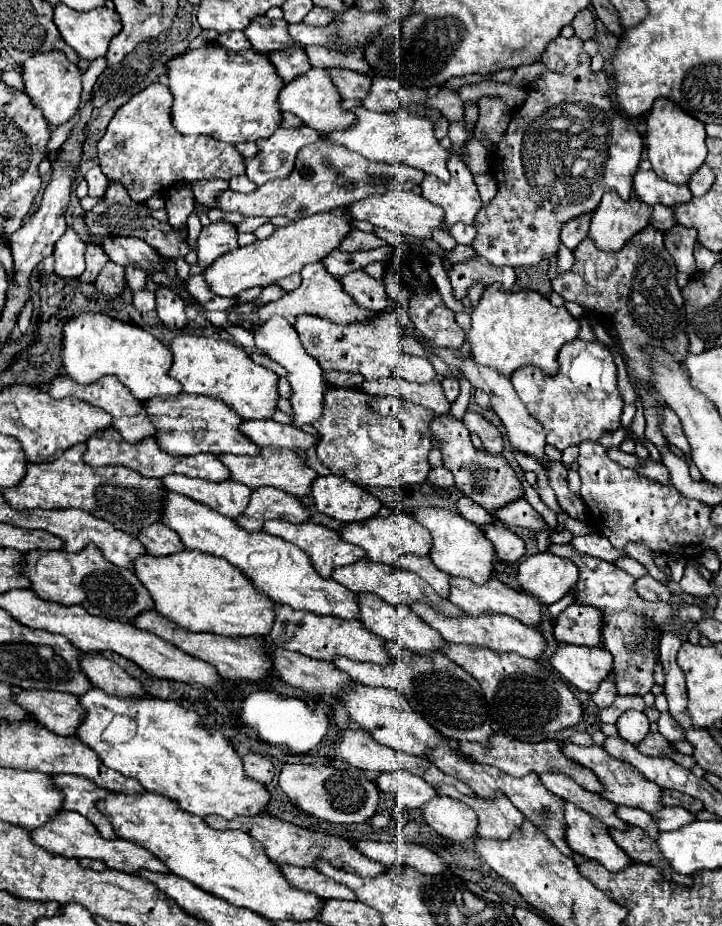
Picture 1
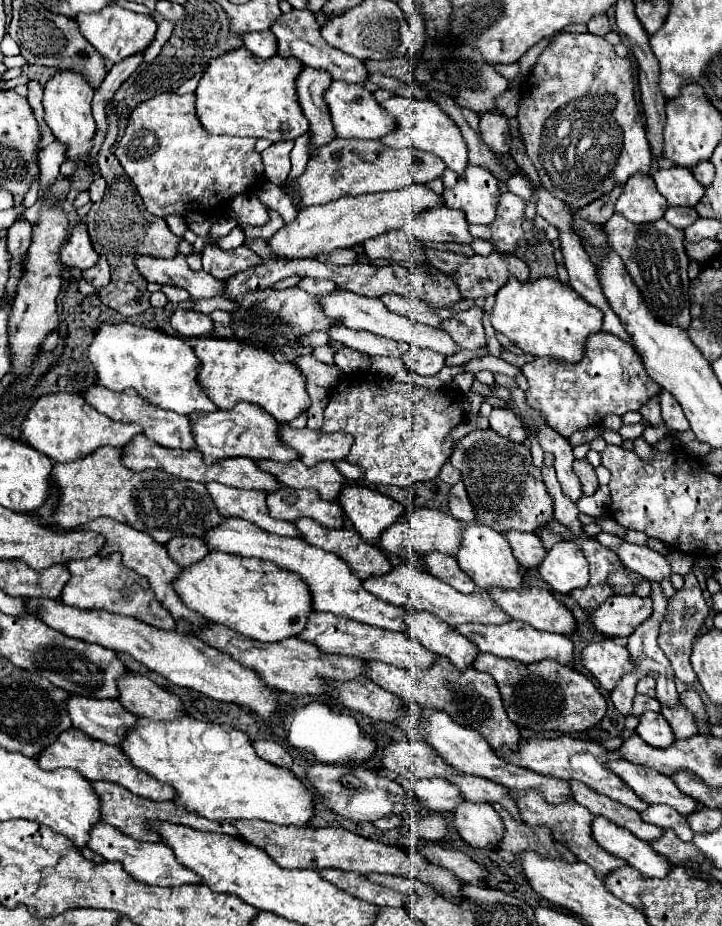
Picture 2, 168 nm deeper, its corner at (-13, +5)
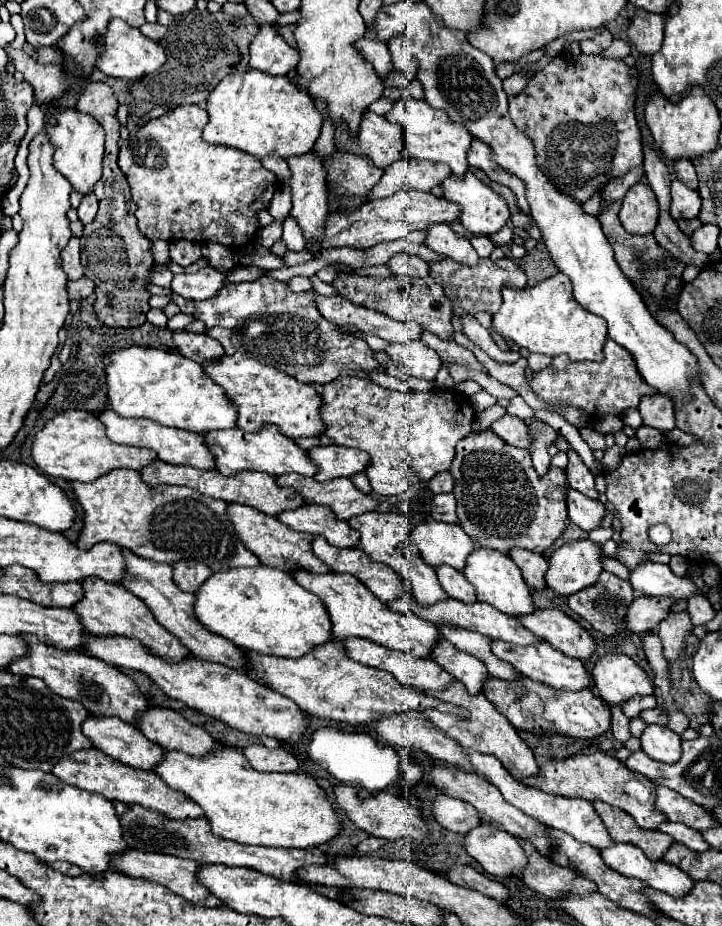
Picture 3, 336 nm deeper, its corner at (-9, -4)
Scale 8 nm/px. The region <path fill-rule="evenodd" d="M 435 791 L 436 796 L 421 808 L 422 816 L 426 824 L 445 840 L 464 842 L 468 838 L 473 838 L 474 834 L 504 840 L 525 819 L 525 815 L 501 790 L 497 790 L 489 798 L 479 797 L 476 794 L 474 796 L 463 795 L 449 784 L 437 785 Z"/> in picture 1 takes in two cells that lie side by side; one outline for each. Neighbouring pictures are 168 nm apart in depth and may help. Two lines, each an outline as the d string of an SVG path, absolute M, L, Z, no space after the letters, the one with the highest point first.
M449 784L437 785L435 791L437 795L460 800L471 807L477 816L476 834L481 837L504 840L525 819L525 815L501 790L497 790L489 798L479 797L476 794L474 796L463 795Z
M436 794L421 810L426 824L445 840L464 842L476 834L476 812L460 800Z

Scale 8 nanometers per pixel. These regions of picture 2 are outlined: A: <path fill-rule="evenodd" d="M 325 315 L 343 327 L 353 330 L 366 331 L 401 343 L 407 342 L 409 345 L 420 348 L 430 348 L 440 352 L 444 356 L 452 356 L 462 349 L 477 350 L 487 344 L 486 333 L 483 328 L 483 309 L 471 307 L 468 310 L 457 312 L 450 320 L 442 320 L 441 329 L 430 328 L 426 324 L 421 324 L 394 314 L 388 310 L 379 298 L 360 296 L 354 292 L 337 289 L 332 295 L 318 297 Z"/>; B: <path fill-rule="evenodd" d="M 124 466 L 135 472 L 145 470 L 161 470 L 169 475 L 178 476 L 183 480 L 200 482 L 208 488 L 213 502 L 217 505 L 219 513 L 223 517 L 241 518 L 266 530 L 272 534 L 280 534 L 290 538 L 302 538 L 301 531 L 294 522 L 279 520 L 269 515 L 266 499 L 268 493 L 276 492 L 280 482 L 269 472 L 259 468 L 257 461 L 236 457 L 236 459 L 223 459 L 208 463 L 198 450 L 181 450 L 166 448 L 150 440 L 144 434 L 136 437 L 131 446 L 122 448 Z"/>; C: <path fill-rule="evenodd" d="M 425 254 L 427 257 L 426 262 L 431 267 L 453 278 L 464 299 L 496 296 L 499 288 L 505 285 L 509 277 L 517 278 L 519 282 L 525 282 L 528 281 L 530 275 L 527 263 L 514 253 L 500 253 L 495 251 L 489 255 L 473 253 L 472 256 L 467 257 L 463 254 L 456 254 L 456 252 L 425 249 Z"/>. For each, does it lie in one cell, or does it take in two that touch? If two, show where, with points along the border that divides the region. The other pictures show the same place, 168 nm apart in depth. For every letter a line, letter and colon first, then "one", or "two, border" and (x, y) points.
A: two, border (441, 329), (452, 339), (461, 349)
B: two, border (204, 483), (218, 481), (233, 487), (262, 489), (267, 493)
C: one

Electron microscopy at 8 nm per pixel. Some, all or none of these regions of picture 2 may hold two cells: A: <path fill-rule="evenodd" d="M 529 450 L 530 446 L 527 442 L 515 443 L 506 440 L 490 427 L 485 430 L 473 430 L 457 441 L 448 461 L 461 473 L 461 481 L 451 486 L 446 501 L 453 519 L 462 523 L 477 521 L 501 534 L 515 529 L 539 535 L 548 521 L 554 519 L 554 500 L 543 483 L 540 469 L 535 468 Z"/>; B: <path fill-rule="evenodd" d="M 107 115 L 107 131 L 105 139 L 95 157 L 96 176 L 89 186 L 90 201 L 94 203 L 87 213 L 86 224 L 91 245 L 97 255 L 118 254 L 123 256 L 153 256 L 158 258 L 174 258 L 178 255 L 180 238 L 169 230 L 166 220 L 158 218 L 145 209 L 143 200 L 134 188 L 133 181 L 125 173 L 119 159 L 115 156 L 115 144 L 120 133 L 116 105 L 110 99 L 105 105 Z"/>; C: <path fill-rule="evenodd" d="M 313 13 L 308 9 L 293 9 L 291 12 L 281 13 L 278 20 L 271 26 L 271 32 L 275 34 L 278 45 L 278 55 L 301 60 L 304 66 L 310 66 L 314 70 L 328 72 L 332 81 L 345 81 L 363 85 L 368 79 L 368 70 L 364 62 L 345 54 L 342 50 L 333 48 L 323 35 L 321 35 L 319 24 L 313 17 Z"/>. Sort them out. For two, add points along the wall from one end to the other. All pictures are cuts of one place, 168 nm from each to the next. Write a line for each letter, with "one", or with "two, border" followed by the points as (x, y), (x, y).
A: two, border (461, 480), (469, 500), (476, 520)
B: two, border (97, 174), (105, 182), (105, 188), (100, 202), (94, 204)
C: one

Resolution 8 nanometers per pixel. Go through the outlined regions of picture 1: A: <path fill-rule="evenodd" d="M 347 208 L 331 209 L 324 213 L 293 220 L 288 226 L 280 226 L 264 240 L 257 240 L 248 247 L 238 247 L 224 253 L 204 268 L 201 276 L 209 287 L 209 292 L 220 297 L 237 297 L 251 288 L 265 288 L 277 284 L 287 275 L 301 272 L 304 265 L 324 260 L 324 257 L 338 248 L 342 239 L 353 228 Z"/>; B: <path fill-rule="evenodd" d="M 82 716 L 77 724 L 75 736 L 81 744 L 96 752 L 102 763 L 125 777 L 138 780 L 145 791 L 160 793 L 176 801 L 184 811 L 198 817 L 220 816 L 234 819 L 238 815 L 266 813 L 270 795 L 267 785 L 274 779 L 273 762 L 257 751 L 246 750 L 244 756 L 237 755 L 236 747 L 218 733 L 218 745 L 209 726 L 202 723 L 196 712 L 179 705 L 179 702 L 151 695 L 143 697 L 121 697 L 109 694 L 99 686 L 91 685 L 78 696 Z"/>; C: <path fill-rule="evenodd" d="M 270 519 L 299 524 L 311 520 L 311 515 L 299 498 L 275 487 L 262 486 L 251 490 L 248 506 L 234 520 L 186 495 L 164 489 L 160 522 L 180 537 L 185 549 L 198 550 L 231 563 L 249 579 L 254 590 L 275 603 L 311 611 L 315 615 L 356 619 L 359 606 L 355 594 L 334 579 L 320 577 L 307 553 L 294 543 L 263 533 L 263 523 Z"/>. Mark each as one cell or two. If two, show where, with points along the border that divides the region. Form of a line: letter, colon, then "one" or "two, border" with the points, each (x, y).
A: one
B: two, border (241, 756), (243, 772), (249, 778), (266, 786)
C: two, border (234, 520), (236, 524), (246, 530), (261, 530)

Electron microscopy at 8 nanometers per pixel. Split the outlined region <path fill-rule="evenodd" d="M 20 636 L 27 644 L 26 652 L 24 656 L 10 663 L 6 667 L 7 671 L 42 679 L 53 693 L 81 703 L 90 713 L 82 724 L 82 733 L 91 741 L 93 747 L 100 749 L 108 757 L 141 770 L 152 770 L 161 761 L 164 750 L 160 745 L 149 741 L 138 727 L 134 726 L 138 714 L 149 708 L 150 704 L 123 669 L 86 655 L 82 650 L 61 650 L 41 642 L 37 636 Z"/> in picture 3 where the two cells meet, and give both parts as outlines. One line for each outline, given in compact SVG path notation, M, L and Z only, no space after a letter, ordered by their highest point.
M20 634L27 644L24 656L18 657L6 667L10 673L42 679L48 689L72 701L81 703L93 716L115 716L127 723L134 724L141 711L149 708L146 697L137 688L123 669L117 668L96 657L80 651L57 649L54 645L41 642L37 636Z
M87 716L82 724L82 733L91 741L93 747L134 769L152 770L161 761L164 752L160 745L156 745L143 736L143 733L134 724L127 723L115 716Z

